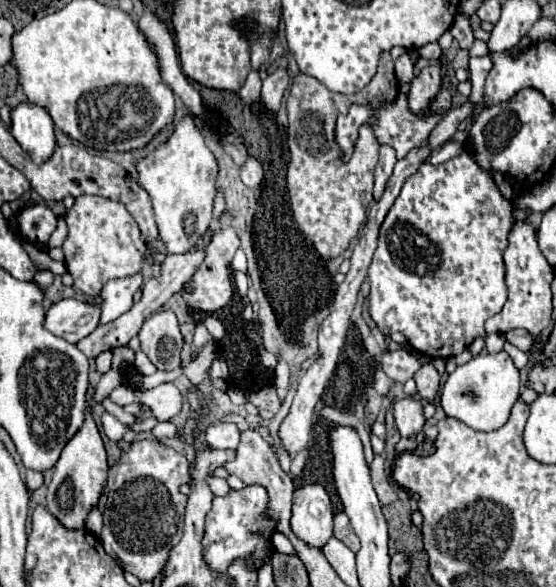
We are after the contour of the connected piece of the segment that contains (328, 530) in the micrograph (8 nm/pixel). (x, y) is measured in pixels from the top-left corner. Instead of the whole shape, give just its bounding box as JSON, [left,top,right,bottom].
[292,484,332,548]

